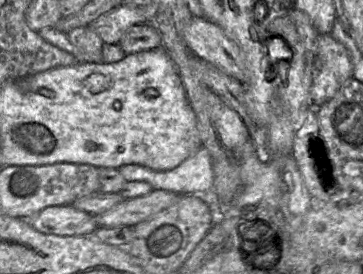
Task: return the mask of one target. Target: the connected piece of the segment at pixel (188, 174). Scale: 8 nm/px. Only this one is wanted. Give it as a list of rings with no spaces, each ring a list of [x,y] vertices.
[[[204,147],[170,170],[153,170],[138,164],[126,164],[117,170],[127,182],[144,181],[150,183],[153,190],[165,190],[179,195],[207,194],[214,183],[211,156]]]

